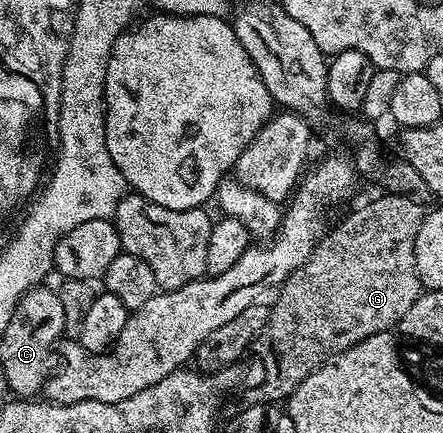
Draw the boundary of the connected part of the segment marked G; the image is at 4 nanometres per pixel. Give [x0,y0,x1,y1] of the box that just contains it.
[245,193,427,404]

